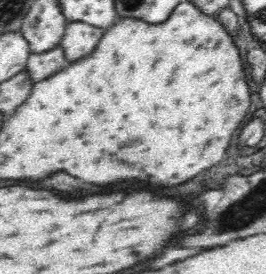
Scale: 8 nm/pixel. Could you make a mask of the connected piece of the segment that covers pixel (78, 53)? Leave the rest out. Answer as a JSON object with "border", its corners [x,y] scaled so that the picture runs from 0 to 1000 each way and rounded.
{"border":[[[259,80],[229,142],[226,168],[244,212],[274,230],[342,197],[387,131],[387,106],[320,80]]]}

